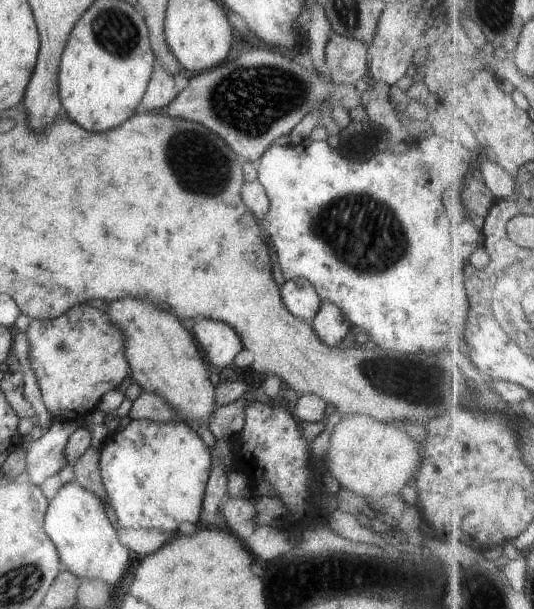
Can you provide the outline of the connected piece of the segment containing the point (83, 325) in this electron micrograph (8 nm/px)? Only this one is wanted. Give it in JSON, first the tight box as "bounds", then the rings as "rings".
{"bounds":[24,304,129,421],"rings":[[[77,304],[53,319],[31,319],[24,334],[29,346],[29,363],[40,389],[42,402],[54,420],[80,421],[87,412],[97,408],[100,397],[105,392],[129,380],[123,336],[120,330],[114,328],[104,311],[88,304]]]}

